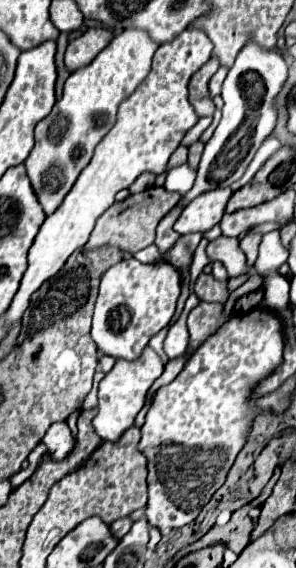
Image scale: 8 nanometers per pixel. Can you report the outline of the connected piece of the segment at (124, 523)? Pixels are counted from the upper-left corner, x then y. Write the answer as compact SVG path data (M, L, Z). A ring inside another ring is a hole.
M130 516L118 518L118 520L110 526L110 530L112 530L112 534L114 534L116 538L122 538L122 536L132 528L132 524L134 524L134 520L130 520Z

